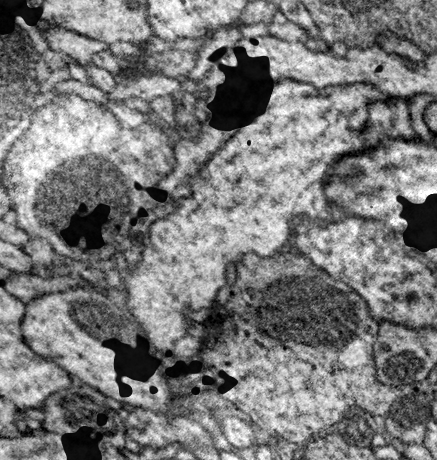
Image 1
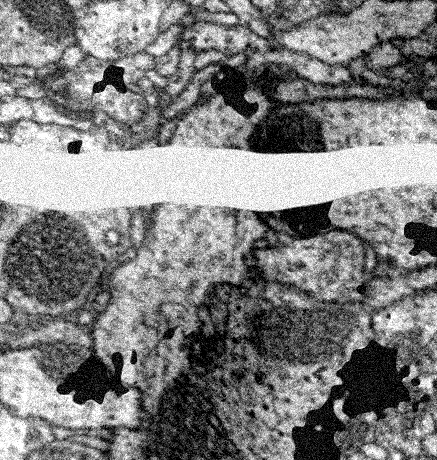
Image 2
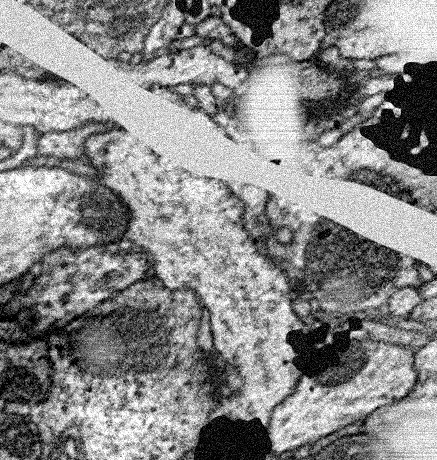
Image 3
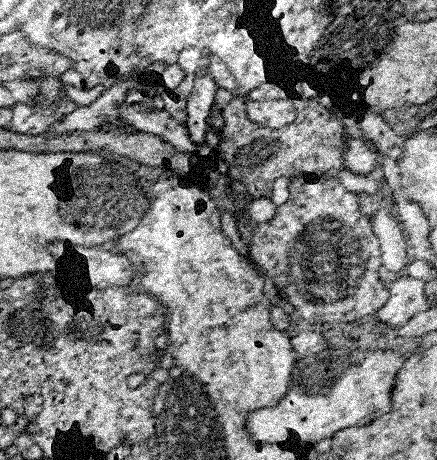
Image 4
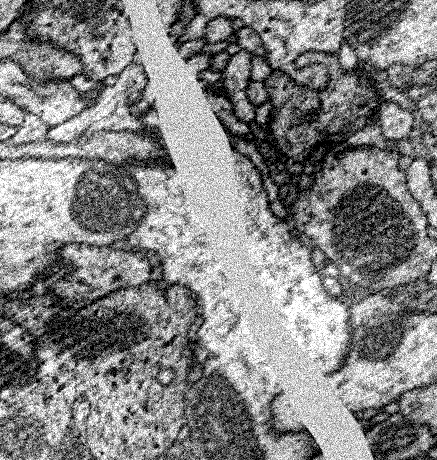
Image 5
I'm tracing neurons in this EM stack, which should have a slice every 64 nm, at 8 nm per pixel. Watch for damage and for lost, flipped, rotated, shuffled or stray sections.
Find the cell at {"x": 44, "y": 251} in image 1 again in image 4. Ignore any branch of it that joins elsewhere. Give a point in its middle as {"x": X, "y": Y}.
{"x": 406, "y": 298}

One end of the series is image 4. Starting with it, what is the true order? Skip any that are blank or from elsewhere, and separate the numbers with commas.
4, 5, 2, 3, 1

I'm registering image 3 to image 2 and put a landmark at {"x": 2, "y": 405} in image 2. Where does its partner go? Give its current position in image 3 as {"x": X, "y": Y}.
{"x": 417, "y": 391}

